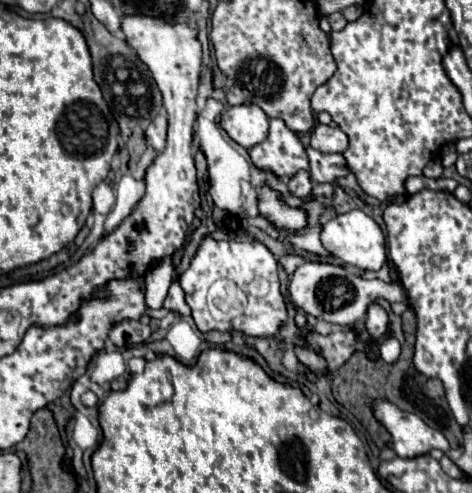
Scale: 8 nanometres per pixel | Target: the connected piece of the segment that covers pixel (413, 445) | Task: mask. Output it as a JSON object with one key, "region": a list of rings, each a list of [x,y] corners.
{"region":[[[386,398],[372,400],[374,418],[390,432],[394,438],[394,452],[400,458],[414,458],[420,454],[428,454],[432,448],[448,450],[450,444],[442,432],[430,428],[416,414],[408,414],[400,410]]]}

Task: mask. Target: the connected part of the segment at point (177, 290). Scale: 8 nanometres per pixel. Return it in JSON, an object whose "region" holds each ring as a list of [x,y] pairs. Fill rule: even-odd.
{"region":[[[178,276],[174,278],[174,282],[172,282],[170,290],[168,290],[168,296],[166,296],[166,300],[164,300],[164,308],[167,310],[179,309],[181,316],[191,314],[190,307],[186,304],[186,300],[184,300],[184,290],[182,290],[180,284],[178,284]]]}

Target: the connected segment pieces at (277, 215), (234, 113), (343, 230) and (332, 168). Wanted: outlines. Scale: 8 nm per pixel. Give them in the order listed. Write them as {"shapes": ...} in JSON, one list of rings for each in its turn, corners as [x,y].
{"shapes":[[[[270,188],[260,190],[260,214],[268,218],[274,228],[294,228],[300,230],[306,226],[306,214],[300,208],[288,206],[278,192]]],[[[232,106],[222,112],[220,126],[228,136],[246,150],[268,136],[268,116],[256,106]]],[[[350,210],[346,214],[338,214],[336,218],[322,224],[320,242],[326,248],[326,252],[330,252],[334,258],[338,258],[350,266],[358,266],[364,270],[380,270],[382,264],[386,262],[384,234],[382,234],[380,226],[374,222],[374,218],[362,210]]],[[[310,146],[306,148],[306,152],[308,152],[308,160],[310,160],[308,174],[310,174],[312,182],[316,182],[316,184],[334,182],[340,176],[348,174],[346,160],[342,154],[324,154],[324,152],[318,152]]]]}

